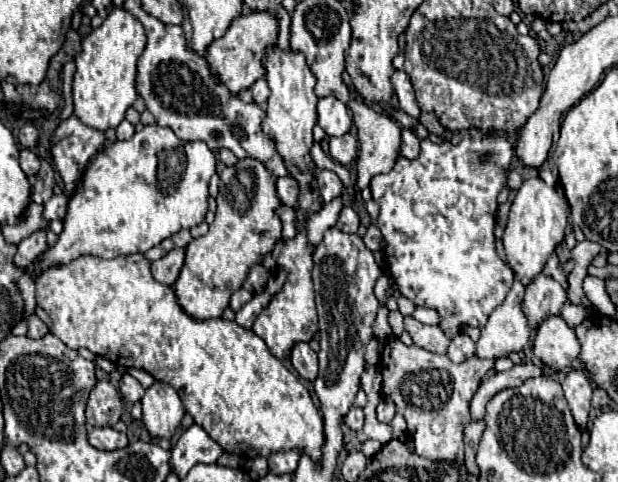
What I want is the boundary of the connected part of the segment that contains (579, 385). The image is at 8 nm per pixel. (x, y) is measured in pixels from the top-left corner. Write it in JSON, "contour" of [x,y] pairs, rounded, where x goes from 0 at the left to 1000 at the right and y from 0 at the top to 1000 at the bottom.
{"contour":[[[922,768],[916,776],[916,788],[909,793],[909,809],[932,880],[942,888],[942,929],[945,932],[955,915],[948,880],[951,880],[951,855],[955,855],[955,830],[958,830],[958,797],[942,768]]]}

